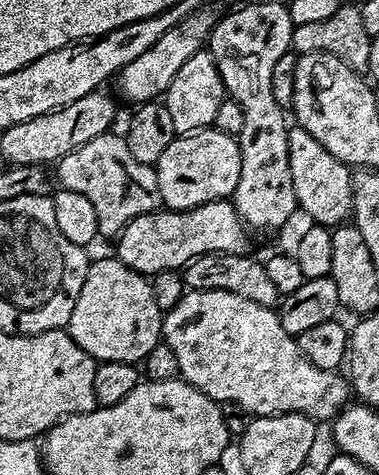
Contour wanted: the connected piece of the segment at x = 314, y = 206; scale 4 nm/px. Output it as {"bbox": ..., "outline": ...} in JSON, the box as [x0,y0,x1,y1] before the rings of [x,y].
{"bbox":[288,134,356,230],"outline":[[[292,134],[288,137],[288,169],[292,204],[309,224],[329,230],[342,230],[356,223],[356,183],[353,173],[343,168],[318,142],[309,136]]]}

